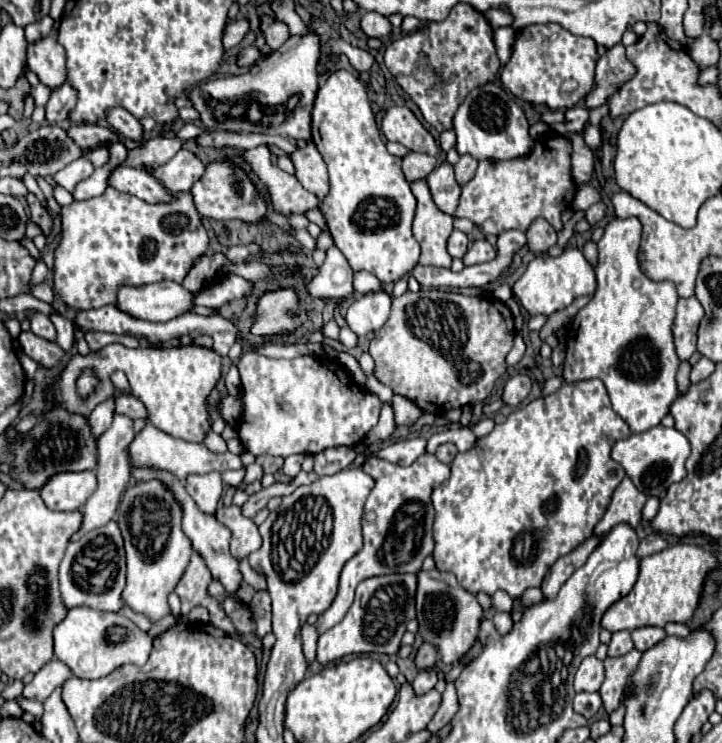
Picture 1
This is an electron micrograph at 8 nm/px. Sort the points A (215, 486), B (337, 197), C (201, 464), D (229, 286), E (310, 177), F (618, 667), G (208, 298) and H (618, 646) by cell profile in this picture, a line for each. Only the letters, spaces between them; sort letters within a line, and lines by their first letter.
A
B
C
D G
E
F
H

